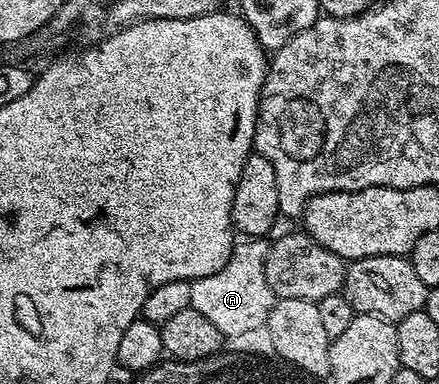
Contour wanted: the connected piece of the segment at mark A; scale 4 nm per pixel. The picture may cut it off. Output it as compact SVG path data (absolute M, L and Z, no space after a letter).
M265 238L245 240L242 246L234 245L233 254L219 272L191 281L191 309L207 316L225 338L242 335L244 330L253 330L253 326L264 326L269 321L275 301L265 271L269 247Z

